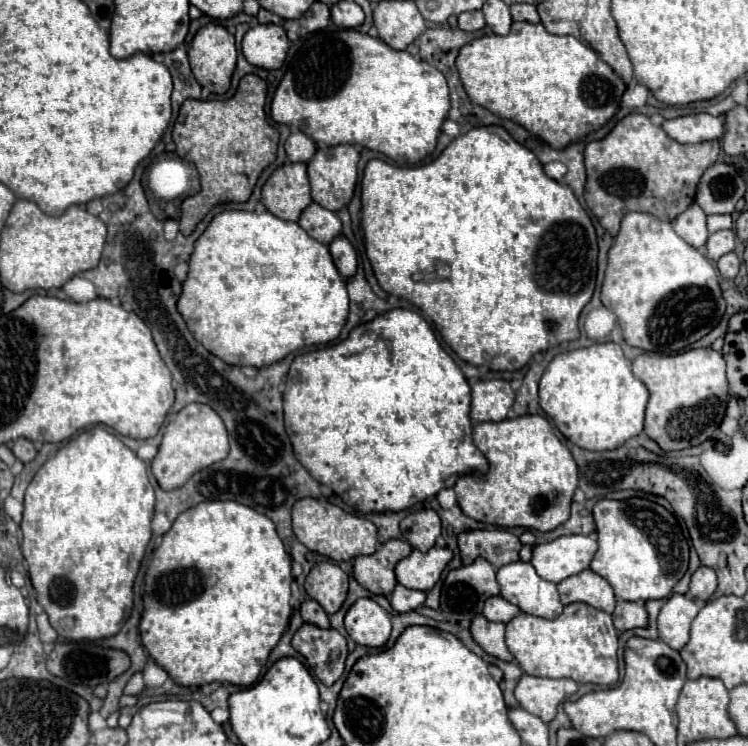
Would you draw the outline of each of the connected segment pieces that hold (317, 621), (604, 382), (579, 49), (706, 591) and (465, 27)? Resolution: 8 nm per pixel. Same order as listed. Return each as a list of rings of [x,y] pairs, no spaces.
[[[306,599],[306,601],[302,603],[300,611],[302,611],[302,619],[304,619],[306,623],[318,625],[318,627],[322,627],[322,629],[328,629],[328,627],[330,627],[328,615],[326,615],[326,611],[320,607],[318,601],[314,601],[314,599]]]
[[[596,343],[586,349],[576,349],[556,355],[546,367],[540,385],[540,407],[554,421],[560,433],[582,449],[616,449],[630,437],[636,437],[644,425],[644,409],[650,401],[646,385],[632,375],[632,363],[624,357],[622,347],[616,343]]]
[[[514,21],[506,37],[484,35],[472,39],[460,49],[456,67],[472,103],[478,103],[494,115],[522,125],[526,131],[540,137],[554,149],[564,149],[570,141],[582,139],[586,133],[600,129],[616,113],[626,91],[626,83],[598,57],[594,49],[586,47],[576,37],[552,35],[542,23],[532,25],[526,21]]]
[[[700,565],[690,579],[692,597],[698,601],[708,601],[712,597],[712,593],[716,591],[716,587],[718,587],[718,579],[716,579],[714,569]]]
[[[468,11],[468,13],[460,13],[458,15],[458,27],[462,31],[478,31],[482,29],[484,23],[484,15],[480,11]]]

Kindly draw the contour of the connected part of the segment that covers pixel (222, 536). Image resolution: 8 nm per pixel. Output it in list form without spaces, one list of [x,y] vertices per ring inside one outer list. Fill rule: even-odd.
[[[206,501],[200,503],[184,513],[180,513],[176,517],[176,521],[172,523],[170,531],[164,535],[160,547],[154,551],[152,561],[148,565],[146,571],[146,587],[144,587],[144,613],[140,619],[140,639],[142,645],[146,647],[148,655],[182,687],[200,687],[206,683],[232,683],[232,685],[240,685],[240,687],[248,687],[252,685],[258,675],[260,669],[266,665],[270,651],[278,645],[288,619],[290,619],[290,583],[292,583],[292,573],[290,573],[290,557],[284,549],[284,543],[280,541],[274,523],[266,517],[256,513],[254,509],[236,503],[236,501]]]

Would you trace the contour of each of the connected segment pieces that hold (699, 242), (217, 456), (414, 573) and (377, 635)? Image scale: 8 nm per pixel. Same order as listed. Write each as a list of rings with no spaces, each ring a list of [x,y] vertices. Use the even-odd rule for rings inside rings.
[[[692,203],[684,213],[680,213],[674,221],[672,221],[674,231],[692,247],[702,249],[708,241],[708,229],[706,229],[706,213]]]
[[[202,403],[186,405],[164,429],[164,437],[160,449],[152,461],[152,475],[164,491],[172,491],[182,487],[194,473],[204,467],[210,467],[216,461],[222,461],[228,453],[228,433],[224,421]]]
[[[432,547],[428,553],[420,553],[418,549],[412,549],[408,557],[398,561],[396,579],[408,589],[428,591],[440,579],[450,559],[452,559],[452,551],[448,547]]]
[[[370,597],[358,599],[346,613],[344,625],[348,635],[366,647],[382,647],[390,637],[388,613]]]

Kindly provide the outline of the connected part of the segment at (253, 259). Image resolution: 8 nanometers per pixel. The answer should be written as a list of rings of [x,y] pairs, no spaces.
[[[226,209],[222,213],[218,213],[210,225],[206,227],[206,231],[198,237],[198,241],[194,243],[194,253],[190,255],[188,261],[188,277],[182,283],[182,295],[178,299],[178,311],[182,313],[184,321],[188,323],[190,333],[194,333],[194,337],[216,357],[220,357],[222,361],[226,361],[228,365],[238,365],[238,367],[268,367],[280,359],[284,359],[288,353],[302,349],[302,347],[312,347],[312,345],[324,345],[330,341],[336,341],[346,317],[348,317],[348,293],[346,293],[346,283],[342,279],[342,275],[338,273],[334,261],[330,259],[330,251],[326,245],[314,241],[298,223],[292,221],[284,221],[278,219],[276,215],[272,215],[270,211],[264,213],[254,213],[254,211],[242,211],[242,209]]]

